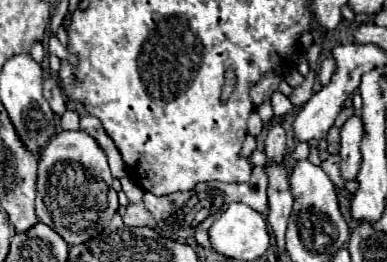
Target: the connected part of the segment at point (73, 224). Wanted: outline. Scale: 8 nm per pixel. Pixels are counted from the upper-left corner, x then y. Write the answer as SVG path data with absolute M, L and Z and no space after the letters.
M60 130L46 146L46 150L40 156L38 162L38 194L36 194L36 216L50 228L54 228L70 246L82 244L96 234L100 234L112 220L112 216L118 210L118 198L116 190L112 188L112 174L108 168L108 160L104 156L104 150L88 136L88 132L80 130Z

